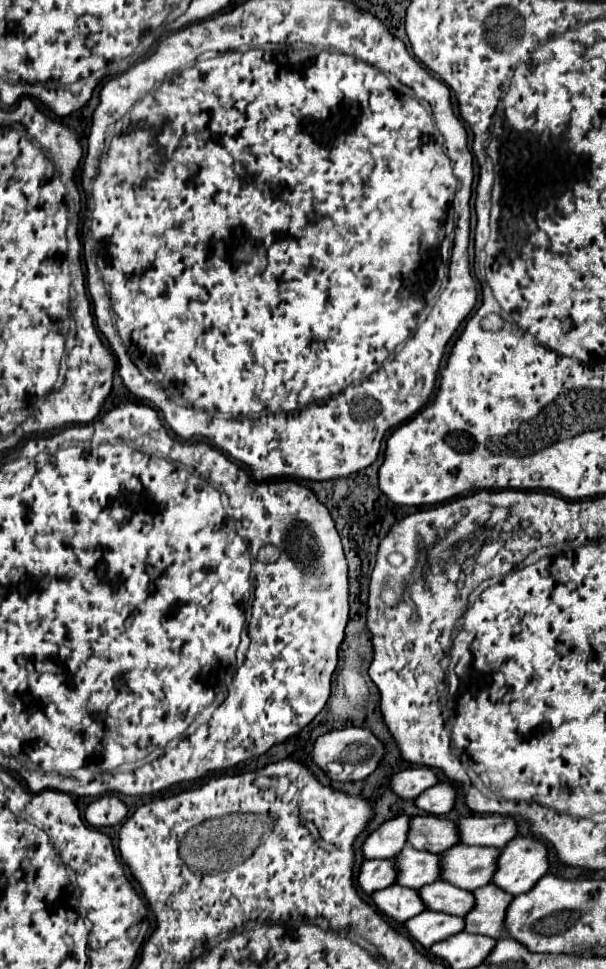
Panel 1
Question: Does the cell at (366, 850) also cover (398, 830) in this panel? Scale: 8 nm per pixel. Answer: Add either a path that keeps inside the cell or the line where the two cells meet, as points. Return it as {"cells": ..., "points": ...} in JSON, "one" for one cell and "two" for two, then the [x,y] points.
{"cells":"one","points":[[400,836]]}

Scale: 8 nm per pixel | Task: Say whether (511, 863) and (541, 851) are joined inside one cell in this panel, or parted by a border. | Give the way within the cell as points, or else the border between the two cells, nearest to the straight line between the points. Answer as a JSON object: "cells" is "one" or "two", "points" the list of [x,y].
{"cells":"one","points":[[526,864]]}

